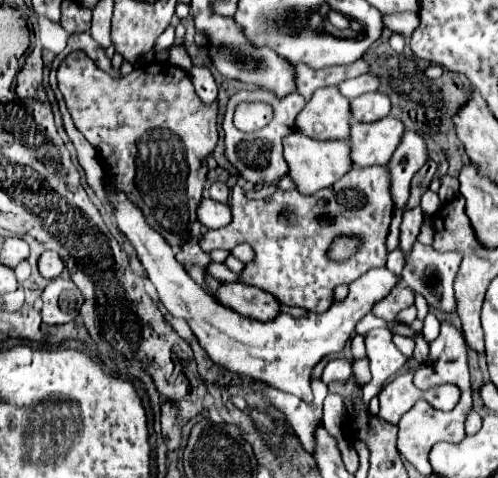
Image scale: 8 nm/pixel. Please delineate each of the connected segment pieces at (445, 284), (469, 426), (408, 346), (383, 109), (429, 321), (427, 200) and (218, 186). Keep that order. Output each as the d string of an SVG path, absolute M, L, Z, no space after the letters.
M418 243L414 245L414 261L404 265L402 279L410 289L422 293L432 309L452 313L456 311L452 283L458 265L458 253L438 253L432 247Z
M470 409L466 415L466 433L474 435L480 431L480 427L482 427L482 417L474 409Z
M394 335L392 338L396 347L407 357L412 357L415 343L412 338Z
M366 93L350 101L352 117L362 123L372 123L390 113L390 99L384 93Z
M428 313L428 315L426 315L422 333L424 333L424 339L426 339L426 341L434 341L434 339L440 335L440 321L436 319L434 313Z
M426 191L424 195L422 195L422 211L424 213L436 213L440 207L442 207L442 201L438 199L438 195L436 193L432 193L432 191Z
M214 181L214 183L210 185L208 193L210 193L212 199L216 199L216 201L220 201L220 203L226 203L230 191L228 191L228 185L226 185L226 183L222 183L222 181Z

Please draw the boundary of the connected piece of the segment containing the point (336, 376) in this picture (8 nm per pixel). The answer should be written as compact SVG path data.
M330 359L322 373L322 379L326 379L328 383L330 381L346 381L346 377L350 377L350 373L352 373L352 365L348 359Z

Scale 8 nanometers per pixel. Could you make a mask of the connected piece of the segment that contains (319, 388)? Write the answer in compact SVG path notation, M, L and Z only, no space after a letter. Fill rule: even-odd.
M312 377L312 387L312 403L305 403L296 396L272 387L264 388L264 395L273 405L284 411L286 421L290 423L308 453L314 453L314 433L322 425L322 401L328 394L328 387L320 377Z

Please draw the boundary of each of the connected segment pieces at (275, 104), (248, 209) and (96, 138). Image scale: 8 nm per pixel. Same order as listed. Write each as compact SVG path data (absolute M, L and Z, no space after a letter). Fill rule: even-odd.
M240 91L234 97L230 97L228 109L226 109L226 115L224 115L224 123L222 123L224 141L226 141L226 159L236 167L236 171L240 173L242 179L246 179L250 183L270 185L270 183L274 183L276 179L282 179L288 173L286 161L282 157L282 139L286 135L294 133L294 129L296 129L296 125L294 125L296 115L304 109L304 105L306 105L306 101L304 101L304 97L300 93L290 93L290 97L278 99L278 97L274 97L272 93L266 93L266 91ZM254 101L270 105L272 111L274 111L274 119L260 131L242 133L242 131L238 131L234 127L232 113L236 109L236 105L240 105L240 103L254 103Z
M352 167L350 173L330 189L322 189L314 195L302 195L296 189L276 191L264 201L248 199L242 187L234 187L230 209L230 225L210 229L200 241L202 251L210 253L214 249L232 249L238 243L250 243L256 251L256 261L246 265L240 281L272 293L284 305L322 313L332 305L336 285L352 283L368 269L380 267L386 261L386 235L394 211L390 197L390 171L386 167ZM284 207L294 211L290 219L292 225L278 229L278 211ZM340 233L352 233L364 239L358 255L346 263L334 263L326 257L330 243Z
M70 53L62 61L58 67L58 89L64 95L76 129L92 143L100 165L114 175L118 189L126 191L130 201L142 209L148 225L166 237L172 247L186 243L206 183L206 157L214 151L218 141L218 101L212 105L202 103L194 91L190 75L174 65L148 63L120 79L112 79L98 69L86 53Z

